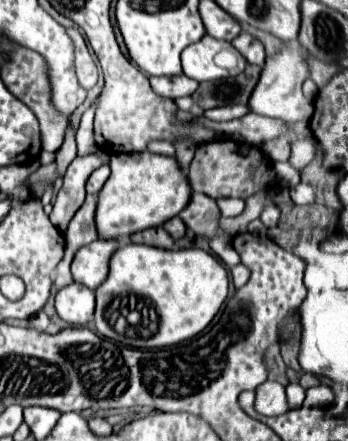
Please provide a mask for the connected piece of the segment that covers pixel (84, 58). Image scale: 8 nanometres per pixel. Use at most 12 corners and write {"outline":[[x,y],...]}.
{"outline":[[68,28],[76,46],[76,74],[82,88],[90,90],[96,80],[96,64],[82,34]]}

